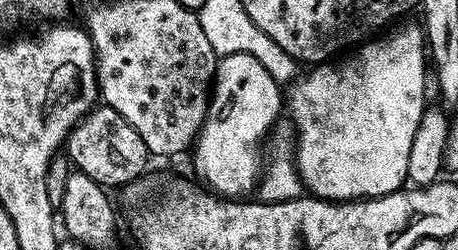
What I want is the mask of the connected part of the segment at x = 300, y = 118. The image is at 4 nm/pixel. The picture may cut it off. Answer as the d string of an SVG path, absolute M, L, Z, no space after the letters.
M420 24L396 29L374 36L332 63L314 64L310 73L302 72L288 86L287 117L295 130L297 173L312 196L325 201L359 201L394 193L406 184L412 140L427 106L427 44Z

